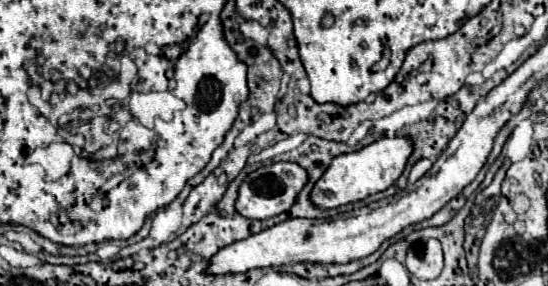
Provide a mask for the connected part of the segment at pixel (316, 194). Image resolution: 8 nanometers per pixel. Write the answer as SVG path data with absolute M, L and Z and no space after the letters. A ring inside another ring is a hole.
M381 137L359 151L343 153L331 161L329 169L315 183L311 191L311 201L317 207L333 209L333 207L341 207L347 203L363 201L365 197L373 193L385 191L401 177L411 153L413 153L413 145L409 137Z

